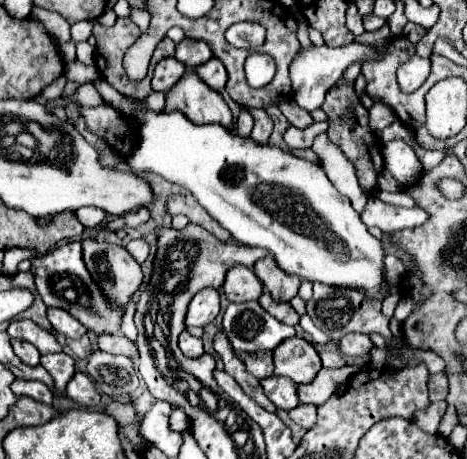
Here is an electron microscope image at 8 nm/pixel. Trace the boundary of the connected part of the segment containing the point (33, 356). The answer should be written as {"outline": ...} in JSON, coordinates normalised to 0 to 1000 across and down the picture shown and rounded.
{"outline":[[[24,741],[24,749],[28,749],[28,763],[32,763],[36,780],[41,780],[49,793],[58,793],[58,797],[79,797],[79,793],[84,793],[88,771],[79,767],[75,754],[66,754],[66,749],[58,749],[58,745],[45,745],[45,741]]]}

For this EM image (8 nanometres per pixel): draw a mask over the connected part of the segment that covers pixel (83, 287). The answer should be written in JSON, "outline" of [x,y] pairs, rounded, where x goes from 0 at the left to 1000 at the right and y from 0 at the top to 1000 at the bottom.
{"outline":[[[139,527],[113,540],[88,562],[66,562],[66,593],[75,601],[75,623],[84,645],[105,671],[135,671],[156,693],[165,693],[191,723],[203,728],[255,728],[268,671],[251,658],[233,658],[221,627],[199,610],[178,571],[178,549],[169,527]]]}

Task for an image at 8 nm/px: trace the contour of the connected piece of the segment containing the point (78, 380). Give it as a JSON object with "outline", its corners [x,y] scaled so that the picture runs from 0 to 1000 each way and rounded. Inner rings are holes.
{"outline":[[[165,810],[165,815],[148,828],[139,854],[143,854],[143,863],[148,863],[156,876],[165,876],[165,880],[173,880],[173,885],[208,885],[212,871],[216,871],[216,863],[208,858],[208,850],[203,850],[199,832],[191,828],[191,819],[182,819],[182,815],[173,815],[173,810]]]}

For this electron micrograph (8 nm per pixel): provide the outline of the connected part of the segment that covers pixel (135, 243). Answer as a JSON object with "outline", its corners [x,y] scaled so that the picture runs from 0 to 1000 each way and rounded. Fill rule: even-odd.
{"outline":[[[306,519],[281,523],[281,527],[272,532],[272,545],[276,545],[276,553],[281,553],[298,575],[306,575],[310,562],[319,558],[319,536],[315,536],[315,527],[310,527]]]}

